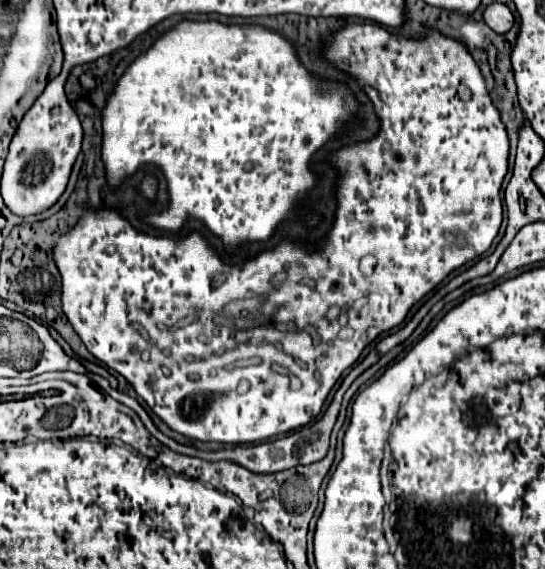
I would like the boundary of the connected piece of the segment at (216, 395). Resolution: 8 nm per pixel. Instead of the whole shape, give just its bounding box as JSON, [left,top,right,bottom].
[55,24,509,444]

